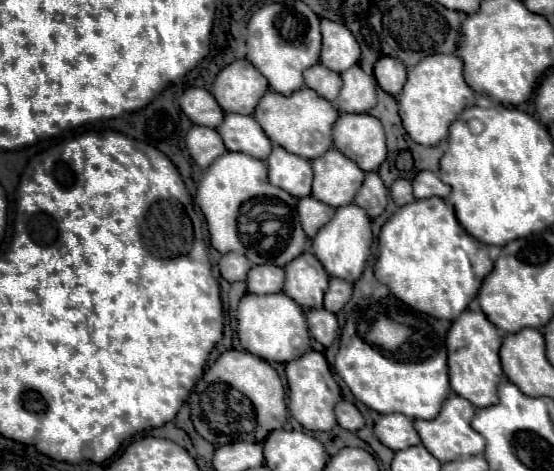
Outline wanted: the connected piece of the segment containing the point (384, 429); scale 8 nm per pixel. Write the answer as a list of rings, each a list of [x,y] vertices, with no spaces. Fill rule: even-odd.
[[[383,414],[375,422],[375,436],[391,450],[405,450],[407,446],[421,444],[413,420],[403,414]]]

